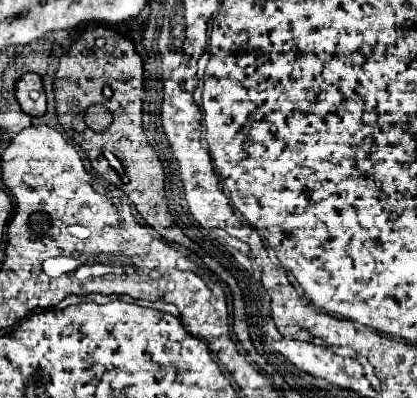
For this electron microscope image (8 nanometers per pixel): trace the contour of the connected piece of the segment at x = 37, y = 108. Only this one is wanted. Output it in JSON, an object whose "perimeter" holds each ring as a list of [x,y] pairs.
{"perimeter":[[[34,72],[24,74],[16,82],[16,100],[22,112],[30,116],[44,116],[46,112],[46,94],[42,88],[42,78]]]}

